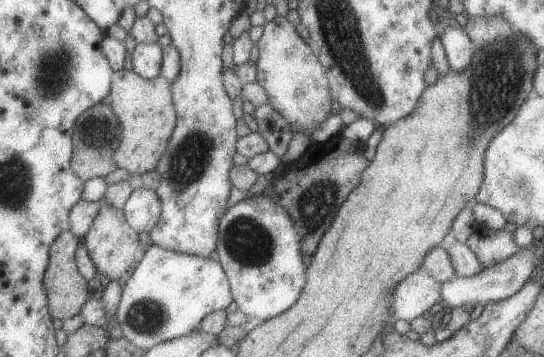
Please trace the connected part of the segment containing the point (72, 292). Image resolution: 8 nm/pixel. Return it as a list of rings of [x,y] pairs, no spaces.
[[[65,231],[61,232],[50,245],[50,255],[42,282],[46,291],[49,315],[59,321],[78,315],[81,306],[87,301],[87,280],[79,273],[73,257],[74,249],[80,242],[80,239]]]

